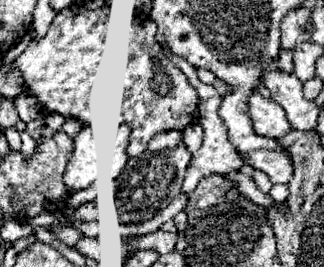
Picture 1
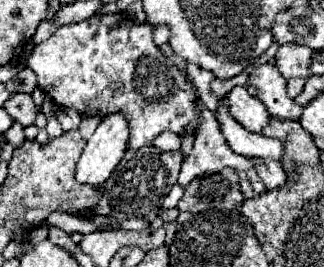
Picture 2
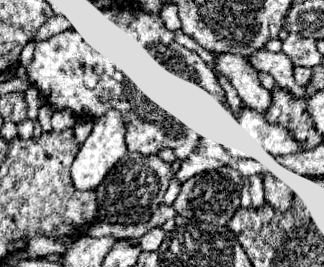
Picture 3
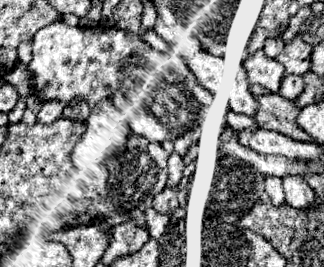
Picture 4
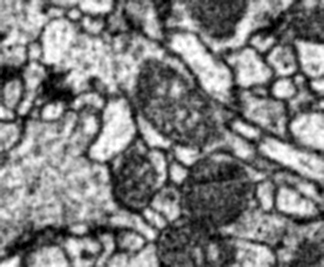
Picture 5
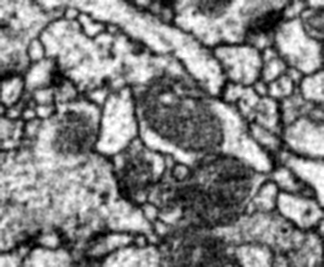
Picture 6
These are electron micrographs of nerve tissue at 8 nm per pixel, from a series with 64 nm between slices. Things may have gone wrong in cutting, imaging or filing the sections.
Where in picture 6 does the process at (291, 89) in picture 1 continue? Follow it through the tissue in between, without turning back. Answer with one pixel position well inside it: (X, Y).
(242, 64)

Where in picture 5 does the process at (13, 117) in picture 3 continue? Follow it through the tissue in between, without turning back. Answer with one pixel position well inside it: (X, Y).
(13, 88)

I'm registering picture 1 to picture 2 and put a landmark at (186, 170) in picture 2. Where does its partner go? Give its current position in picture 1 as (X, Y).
(190, 171)

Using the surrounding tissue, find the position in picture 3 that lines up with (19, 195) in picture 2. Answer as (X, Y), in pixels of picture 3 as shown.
(7, 210)

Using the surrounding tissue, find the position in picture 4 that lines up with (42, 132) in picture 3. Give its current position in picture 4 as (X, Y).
(35, 127)

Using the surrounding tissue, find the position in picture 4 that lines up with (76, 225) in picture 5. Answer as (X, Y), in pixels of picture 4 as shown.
(74, 220)

